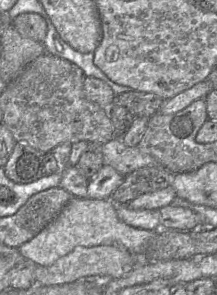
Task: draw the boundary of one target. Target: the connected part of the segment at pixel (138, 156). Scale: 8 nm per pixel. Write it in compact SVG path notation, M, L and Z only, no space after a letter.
M119 137L102 144L103 165L113 167L123 176L146 166L159 163L151 155L144 153L139 147L127 146Z

